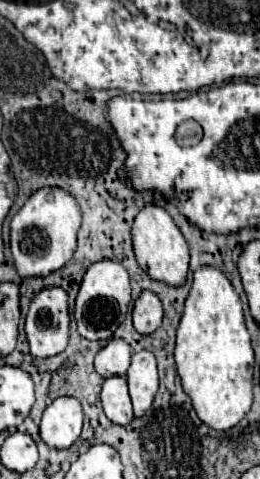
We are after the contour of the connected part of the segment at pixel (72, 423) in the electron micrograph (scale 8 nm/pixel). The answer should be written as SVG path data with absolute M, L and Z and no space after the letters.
M60 396L44 410L40 436L52 448L70 448L80 438L82 420L82 404L72 396Z

